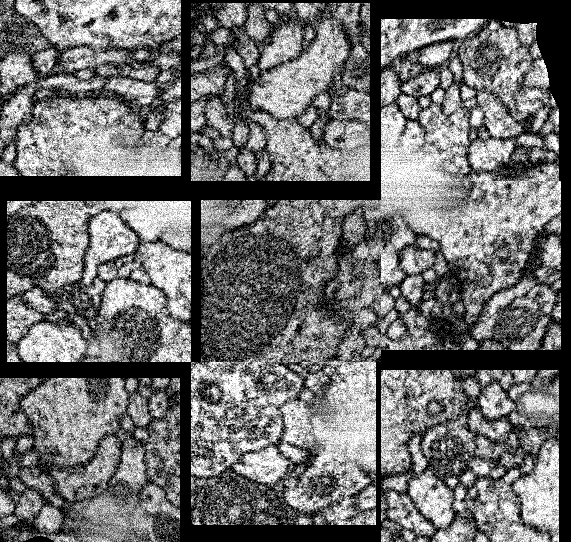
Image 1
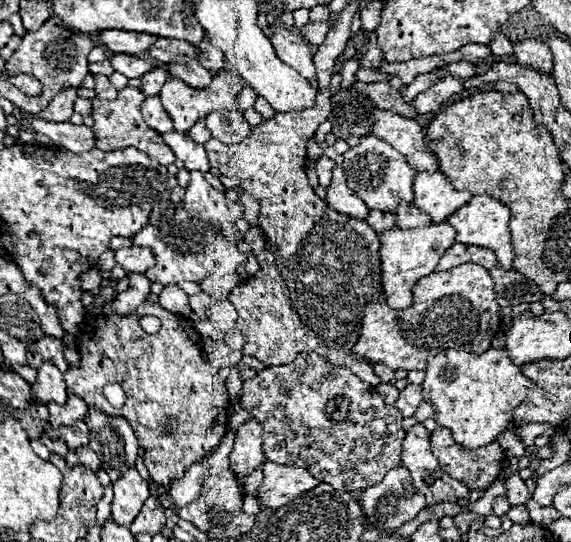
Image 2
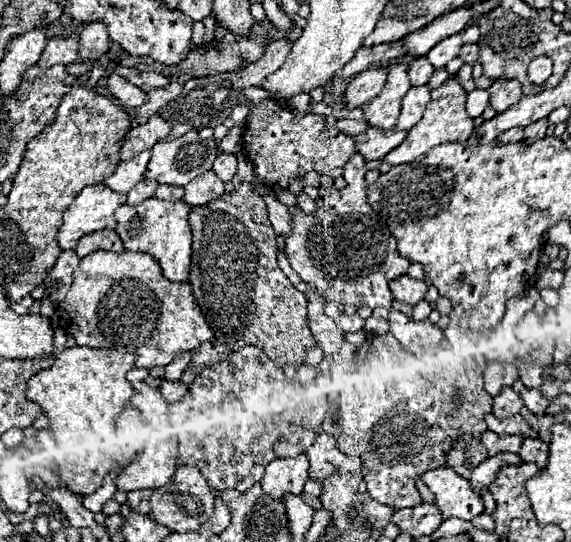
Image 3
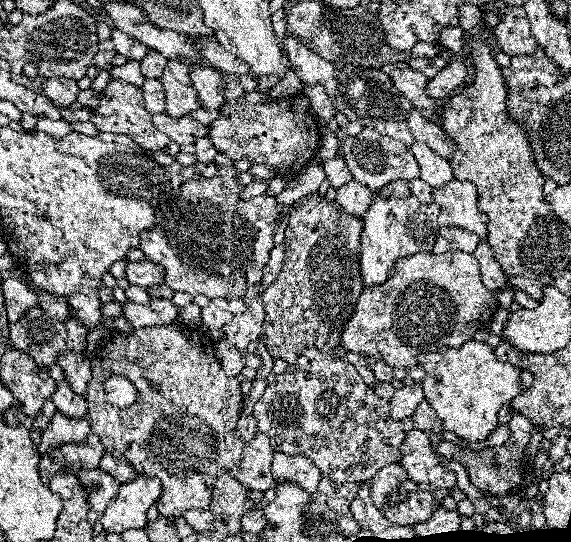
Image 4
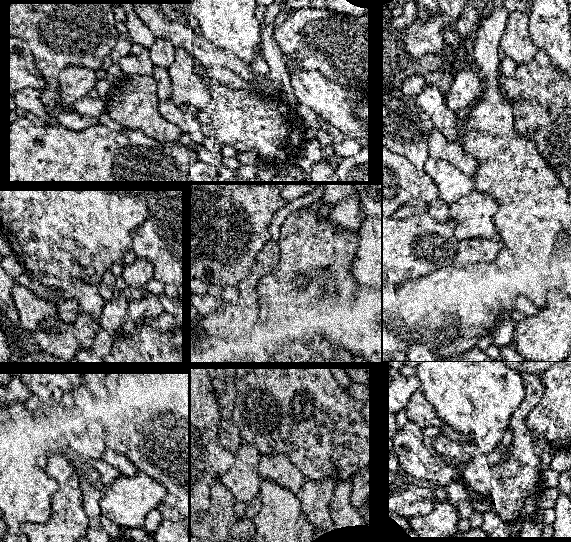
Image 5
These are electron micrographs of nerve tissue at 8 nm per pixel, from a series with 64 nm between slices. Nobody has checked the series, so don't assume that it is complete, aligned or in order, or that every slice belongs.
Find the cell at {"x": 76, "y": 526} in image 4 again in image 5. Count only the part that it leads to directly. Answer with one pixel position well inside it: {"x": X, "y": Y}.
{"x": 68, "y": 521}

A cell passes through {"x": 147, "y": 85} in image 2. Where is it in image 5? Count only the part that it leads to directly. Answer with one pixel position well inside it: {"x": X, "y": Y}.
{"x": 161, "y": 56}

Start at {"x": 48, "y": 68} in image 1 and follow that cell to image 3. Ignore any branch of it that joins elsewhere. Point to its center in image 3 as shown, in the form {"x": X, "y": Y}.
{"x": 93, "y": 41}

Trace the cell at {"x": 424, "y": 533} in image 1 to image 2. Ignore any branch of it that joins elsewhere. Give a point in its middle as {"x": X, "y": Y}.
{"x": 151, "y": 519}

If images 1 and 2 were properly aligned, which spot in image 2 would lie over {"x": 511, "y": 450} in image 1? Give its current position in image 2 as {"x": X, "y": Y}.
{"x": 51, "y": 435}

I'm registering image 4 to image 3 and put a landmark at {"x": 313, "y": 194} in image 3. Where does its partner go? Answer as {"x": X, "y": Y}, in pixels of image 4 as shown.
{"x": 240, "y": 188}

